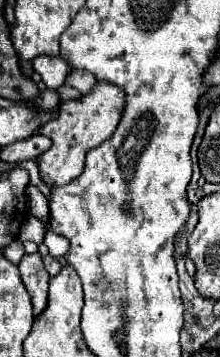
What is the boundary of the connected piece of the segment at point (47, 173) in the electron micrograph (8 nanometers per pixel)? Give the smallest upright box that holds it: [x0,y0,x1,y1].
[37,82,125,186]

